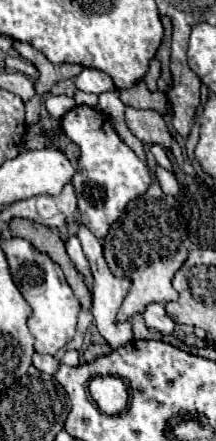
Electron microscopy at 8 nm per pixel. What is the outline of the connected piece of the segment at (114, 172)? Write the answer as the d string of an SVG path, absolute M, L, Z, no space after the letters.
M77 106L61 118L63 132L79 146L79 166L73 176L73 186L79 200L81 222L97 236L105 238L111 224L119 218L129 200L145 194L151 184L151 170L137 154L119 140L113 132L113 124L105 114L89 106Z

